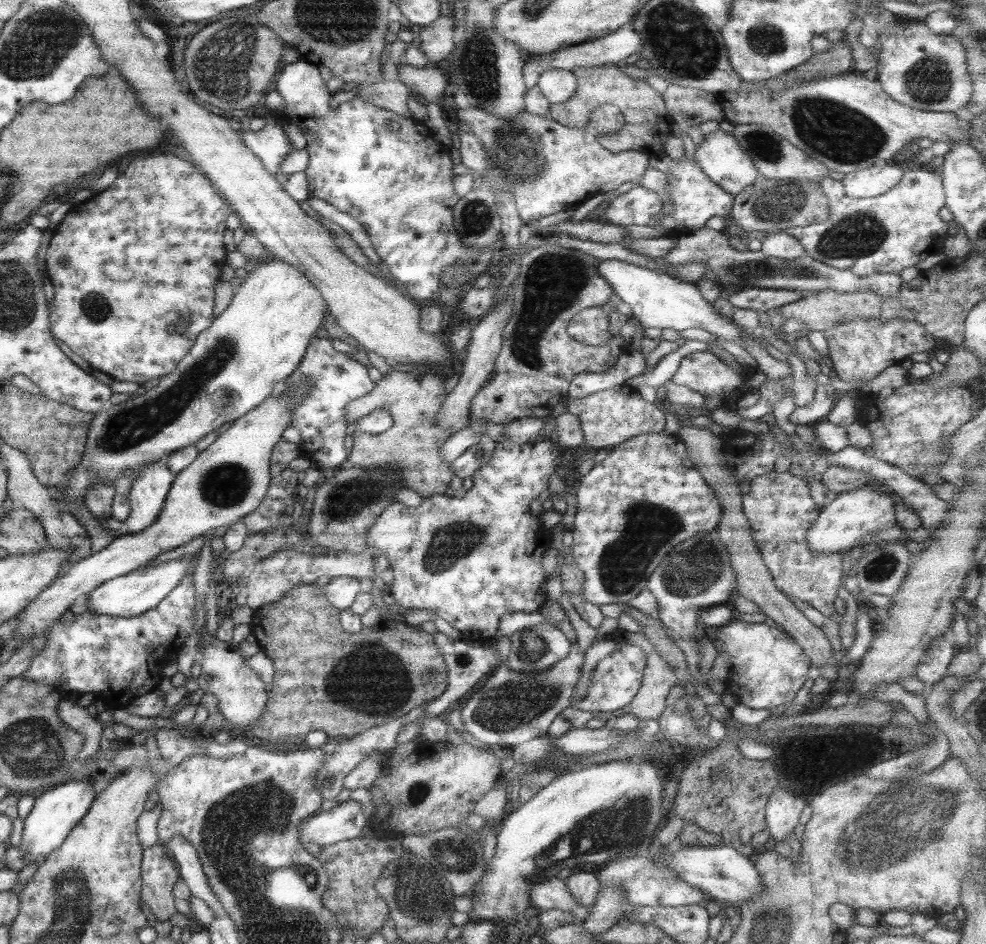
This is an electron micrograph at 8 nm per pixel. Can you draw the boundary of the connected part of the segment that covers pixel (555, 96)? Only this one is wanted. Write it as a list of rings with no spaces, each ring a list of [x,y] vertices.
[[[549,69],[539,75],[535,85],[548,104],[557,104],[569,99],[575,91],[575,76],[568,70]]]

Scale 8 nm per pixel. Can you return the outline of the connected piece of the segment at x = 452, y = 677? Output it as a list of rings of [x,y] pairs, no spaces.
[[[438,632],[432,635],[435,647],[437,647],[439,654],[443,657],[443,664],[446,668],[446,690],[437,699],[425,704],[427,706],[421,716],[413,722],[400,726],[399,733],[394,740],[395,747],[413,741],[418,730],[416,724],[422,718],[435,718],[437,715],[446,713],[453,706],[458,705],[468,695],[471,687],[477,683],[483,674],[487,674],[489,670],[493,670],[493,668],[501,664],[499,654],[493,647],[483,648],[475,644],[467,644],[459,639],[451,639]]]

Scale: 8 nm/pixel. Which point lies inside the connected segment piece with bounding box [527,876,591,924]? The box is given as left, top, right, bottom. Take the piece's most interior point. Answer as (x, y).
(552, 894)

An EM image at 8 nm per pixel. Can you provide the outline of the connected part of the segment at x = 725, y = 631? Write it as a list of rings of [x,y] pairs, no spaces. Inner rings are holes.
[[[734,617],[724,626],[717,627],[715,635],[716,638],[713,638],[712,643],[717,650],[717,655],[725,655],[729,665],[731,665],[731,670],[725,679],[725,686],[726,690],[734,697],[736,704],[741,702],[752,711],[770,710],[775,706],[790,702],[807,679],[807,670],[810,666],[809,657],[803,654],[801,647],[782,630],[777,630],[765,623],[739,622]]]

